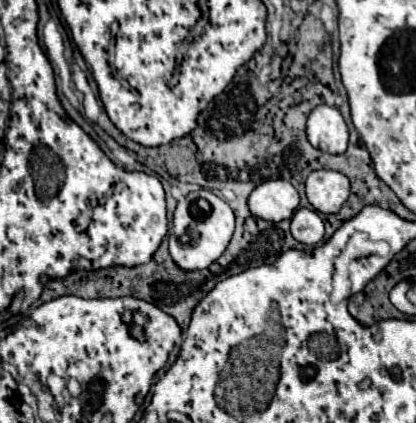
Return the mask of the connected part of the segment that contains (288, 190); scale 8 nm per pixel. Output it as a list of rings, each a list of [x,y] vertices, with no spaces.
[[[268,180],[254,188],[248,198],[250,212],[268,222],[290,218],[298,208],[298,190],[288,180]]]

